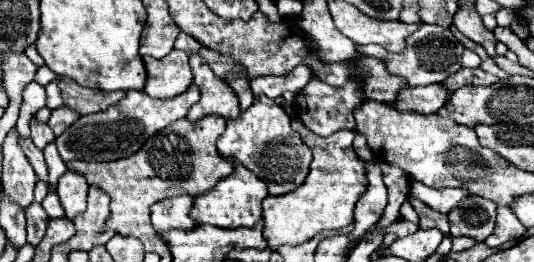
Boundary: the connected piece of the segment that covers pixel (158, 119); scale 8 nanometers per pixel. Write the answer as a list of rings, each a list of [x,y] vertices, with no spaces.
[[[192,84],[184,94],[178,94],[174,98],[152,98],[138,90],[128,90],[126,98],[118,104],[110,106],[104,112],[88,114],[78,118],[62,136],[56,138],[58,154],[64,162],[68,160],[86,160],[86,162],[110,162],[124,156],[130,156],[142,148],[142,144],[158,130],[166,128],[168,124],[176,122],[178,118],[184,118],[192,104],[200,100],[198,86]]]

